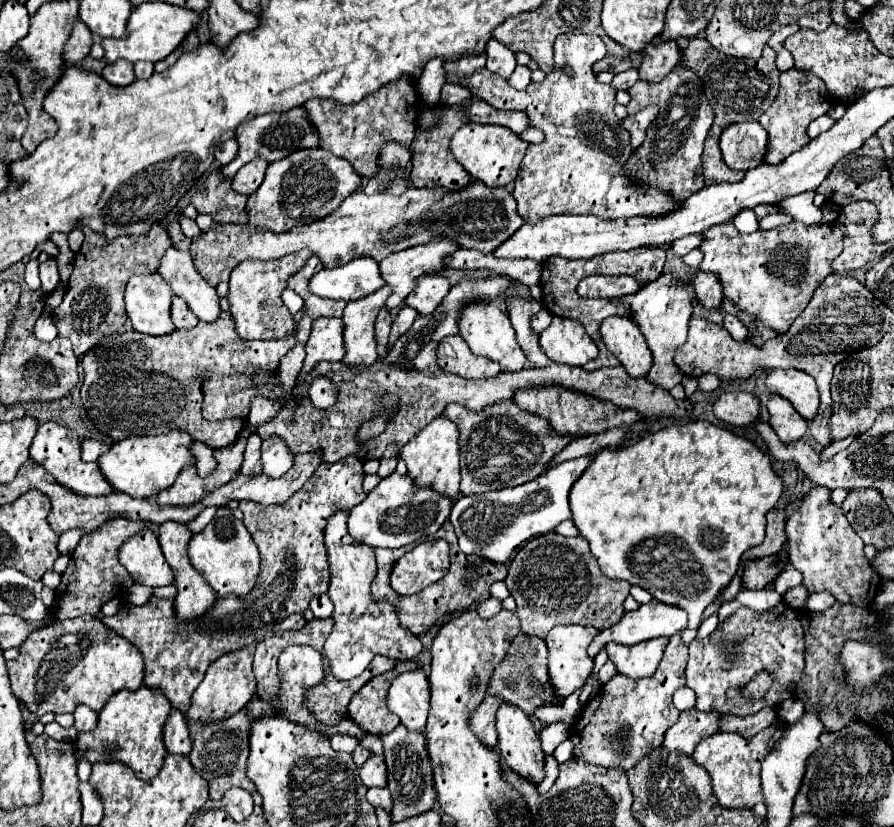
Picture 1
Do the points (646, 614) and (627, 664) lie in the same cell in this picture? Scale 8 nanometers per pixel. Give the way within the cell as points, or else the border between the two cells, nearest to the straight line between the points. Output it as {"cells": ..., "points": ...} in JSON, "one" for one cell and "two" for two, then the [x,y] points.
{"cells":"two","points":[[606,648],[612,642],[634,645],[643,641],[649,641],[649,639],[669,638]]}

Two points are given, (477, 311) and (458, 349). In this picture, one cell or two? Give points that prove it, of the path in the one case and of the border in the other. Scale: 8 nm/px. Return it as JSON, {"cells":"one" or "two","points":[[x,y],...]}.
{"cells":"two","points":[[459,334],[467,342],[467,345],[469,345],[473,353],[479,354],[480,356],[488,357],[489,359],[496,361],[501,366],[502,372]]}

